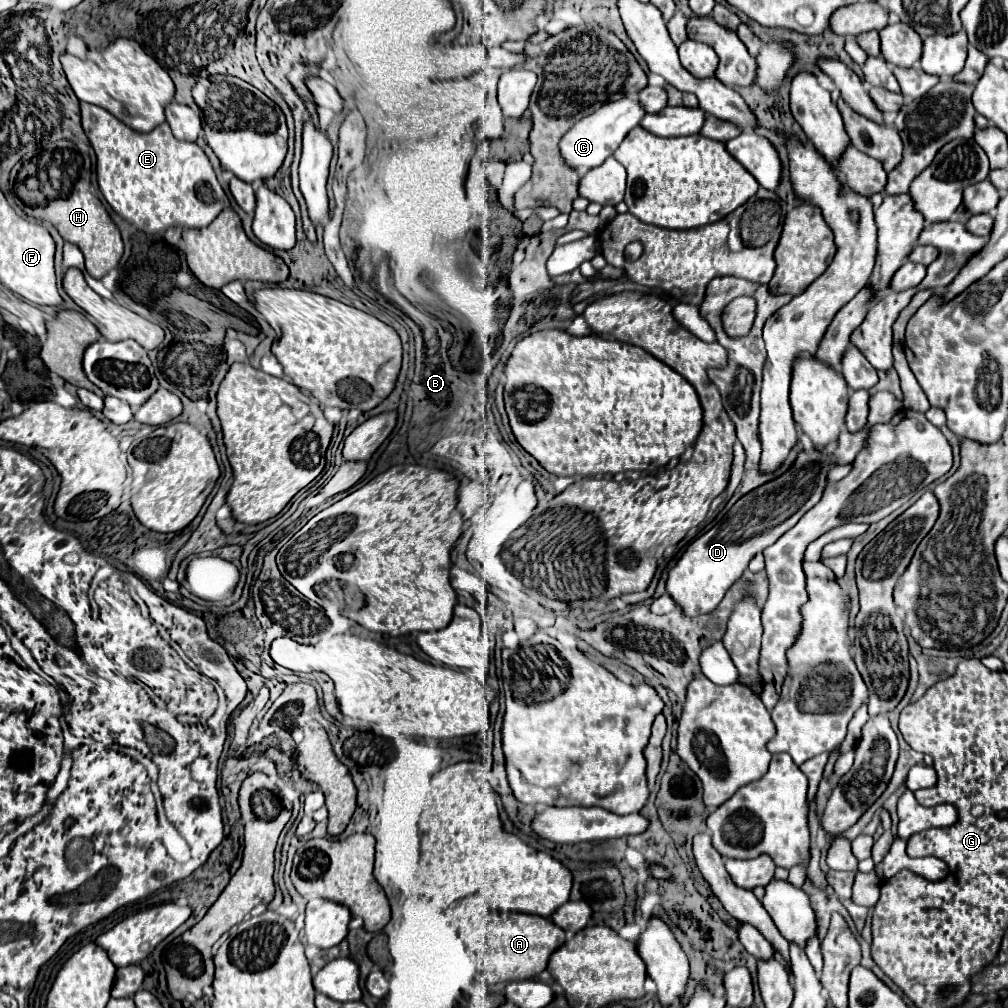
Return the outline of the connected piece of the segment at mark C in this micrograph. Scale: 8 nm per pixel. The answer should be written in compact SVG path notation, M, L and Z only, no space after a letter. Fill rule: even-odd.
M620 98L616 102L602 104L596 112L576 122L560 140L560 156L566 162L566 166L586 174L588 170L604 164L608 156L614 154L614 150L620 146L620 142L626 138L626 134L640 124L644 116L644 110L640 110L640 104L636 98Z

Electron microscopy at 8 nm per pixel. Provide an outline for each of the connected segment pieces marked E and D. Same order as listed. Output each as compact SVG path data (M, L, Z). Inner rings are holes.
M80 102L82 110L82 126L84 132L96 152L96 174L98 174L98 186L106 198L106 202L112 206L116 214L120 214L126 222L134 224L138 230L146 234L164 232L170 226L182 226L182 228L204 228L208 226L224 208L230 206L222 186L216 180L216 174L212 170L212 164L208 156L202 152L198 144L192 142L180 142L172 136L172 130L168 124L156 126L148 134L140 134L126 124L122 124L116 116L106 112L100 106Z
M816 450L814 460L808 460L808 454L800 452L794 466L784 476L742 496L718 526L710 528L686 548L666 580L668 594L686 618L712 612L728 588L740 580L754 554L774 544L820 500L826 486L826 472L832 464L832 456L824 452Z

